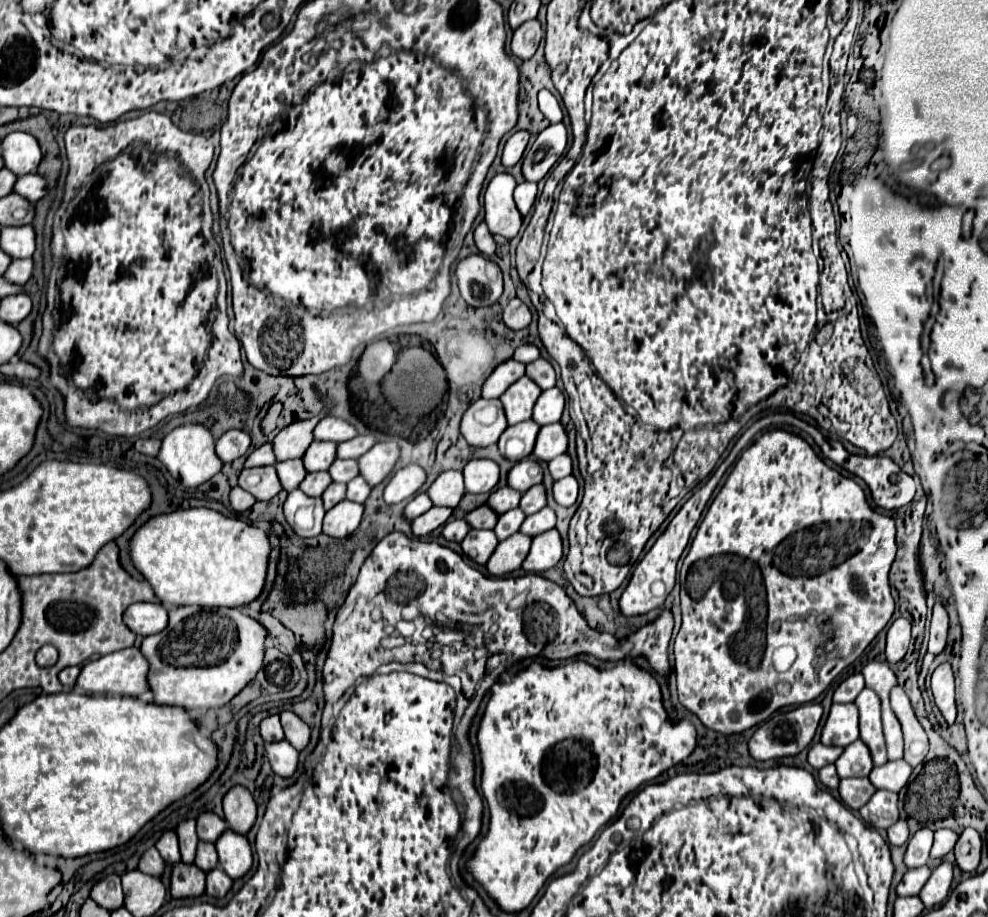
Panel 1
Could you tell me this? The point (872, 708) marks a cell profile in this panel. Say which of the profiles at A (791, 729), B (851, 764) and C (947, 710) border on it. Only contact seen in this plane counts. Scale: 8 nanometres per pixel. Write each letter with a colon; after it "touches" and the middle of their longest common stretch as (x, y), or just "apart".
A: apart
B: touches (869, 751)
C: apart

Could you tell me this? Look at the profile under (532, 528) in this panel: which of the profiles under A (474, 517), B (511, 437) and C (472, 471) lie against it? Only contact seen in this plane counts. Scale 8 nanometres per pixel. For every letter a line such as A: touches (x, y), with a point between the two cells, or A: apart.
A: apart
B: apart
C: apart

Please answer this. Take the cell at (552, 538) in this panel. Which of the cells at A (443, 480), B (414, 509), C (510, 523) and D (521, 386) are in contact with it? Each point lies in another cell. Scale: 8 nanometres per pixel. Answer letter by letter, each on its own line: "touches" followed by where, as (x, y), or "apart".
A: apart
B: apart
C: apart
D: apart

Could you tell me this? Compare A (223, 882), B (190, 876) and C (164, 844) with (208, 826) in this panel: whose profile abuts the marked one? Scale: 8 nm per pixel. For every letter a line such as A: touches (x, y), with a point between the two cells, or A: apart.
A: apart
B: apart
C: apart

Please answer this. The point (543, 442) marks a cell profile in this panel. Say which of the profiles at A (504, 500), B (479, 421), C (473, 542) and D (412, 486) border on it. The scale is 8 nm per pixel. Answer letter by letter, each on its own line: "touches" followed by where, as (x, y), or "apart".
A: apart
B: apart
C: apart
D: apart

